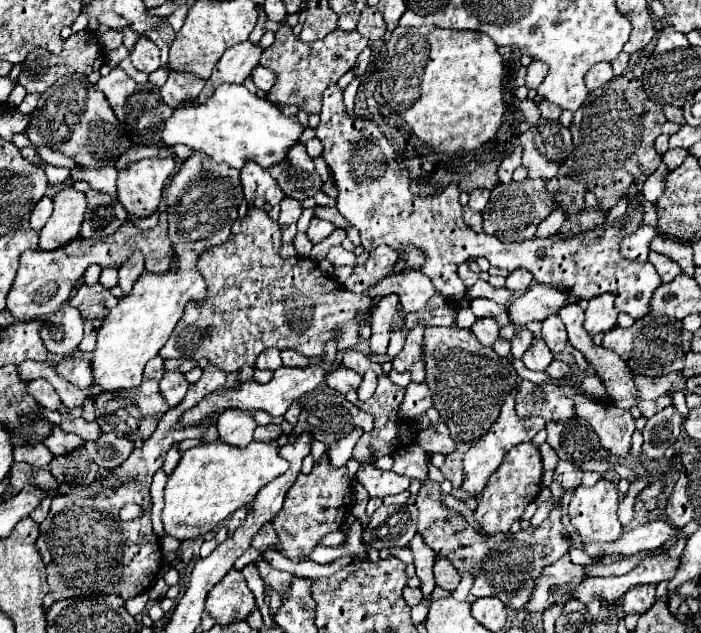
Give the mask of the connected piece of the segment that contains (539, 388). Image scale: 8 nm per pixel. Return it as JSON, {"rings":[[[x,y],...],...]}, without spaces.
{"rings":[[[520,381],[516,393],[516,413],[522,419],[532,415],[544,417],[546,421],[570,419],[574,417],[574,403],[556,385],[534,385],[530,381]]]}

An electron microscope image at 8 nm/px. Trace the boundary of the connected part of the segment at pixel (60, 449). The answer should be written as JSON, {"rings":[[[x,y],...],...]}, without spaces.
{"rings":[[[54,427],[52,433],[44,439],[44,445],[52,451],[52,455],[64,455],[64,453],[72,453],[72,449],[80,449],[86,443],[74,435],[74,433],[64,433],[60,427]]]}

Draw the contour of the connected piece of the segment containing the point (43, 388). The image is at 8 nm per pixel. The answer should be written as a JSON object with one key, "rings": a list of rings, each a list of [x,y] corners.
{"rings":[[[34,379],[34,381],[30,381],[28,383],[28,391],[32,391],[32,397],[36,397],[44,409],[58,411],[60,405],[62,405],[56,389],[46,379]]]}

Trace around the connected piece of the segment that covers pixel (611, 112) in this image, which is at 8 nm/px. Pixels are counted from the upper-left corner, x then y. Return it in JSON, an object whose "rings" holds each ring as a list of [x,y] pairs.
{"rings":[[[634,65],[624,75],[608,81],[606,87],[590,93],[586,103],[574,113],[570,133],[576,149],[572,157],[564,161],[558,175],[548,181],[548,193],[568,209],[568,213],[582,209],[586,191],[596,195],[602,211],[608,211],[622,197],[638,193],[646,177],[660,165],[662,157],[656,153],[654,141],[666,117],[662,105],[656,105],[644,93],[642,73],[642,65]]]}

